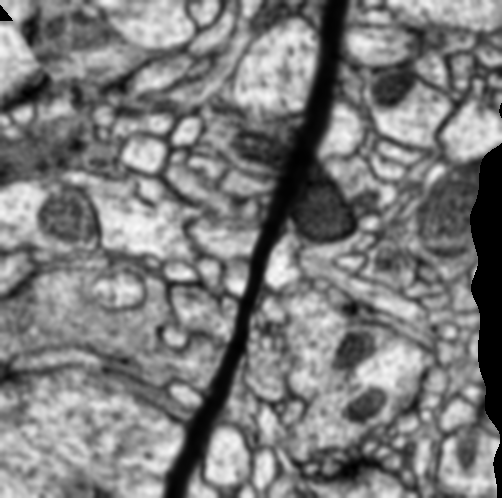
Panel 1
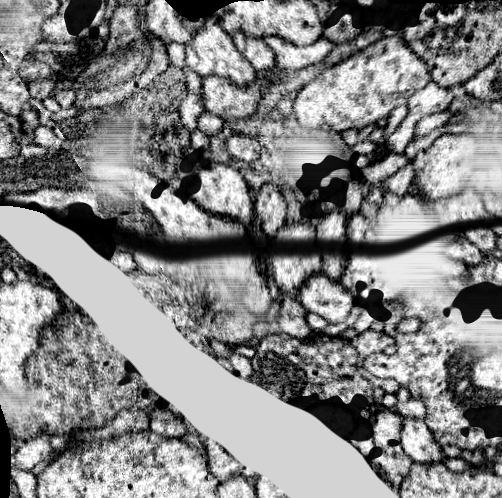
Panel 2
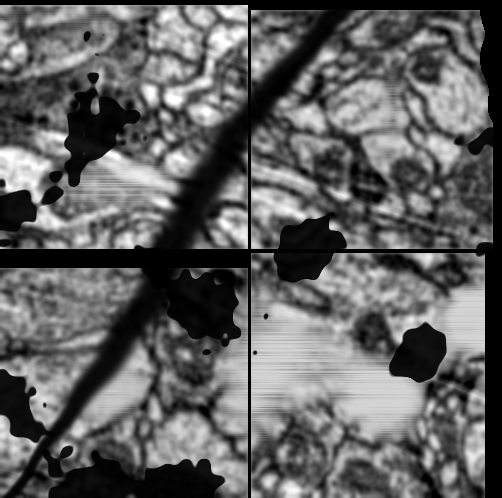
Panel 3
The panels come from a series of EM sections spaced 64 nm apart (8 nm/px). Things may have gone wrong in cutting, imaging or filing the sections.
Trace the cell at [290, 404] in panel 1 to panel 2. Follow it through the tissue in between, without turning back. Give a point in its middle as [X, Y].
[412, 409]

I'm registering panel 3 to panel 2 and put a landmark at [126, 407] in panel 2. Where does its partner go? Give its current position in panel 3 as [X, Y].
[97, 325]

